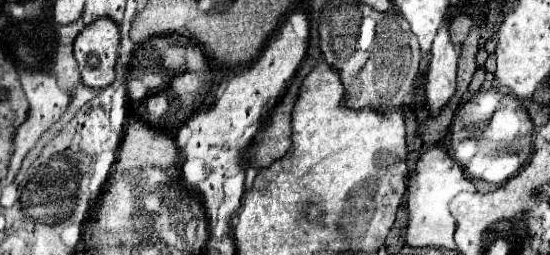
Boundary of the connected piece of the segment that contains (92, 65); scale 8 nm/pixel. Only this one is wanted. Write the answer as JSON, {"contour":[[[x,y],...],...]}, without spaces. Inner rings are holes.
{"contour":[[[100,18],[82,30],[74,40],[74,56],[82,72],[82,84],[106,88],[114,82],[118,44],[118,24],[112,18]]]}

